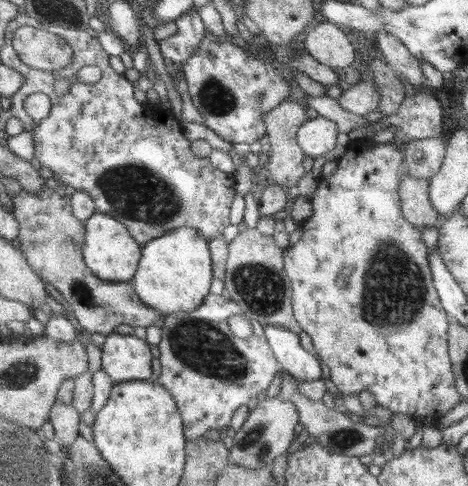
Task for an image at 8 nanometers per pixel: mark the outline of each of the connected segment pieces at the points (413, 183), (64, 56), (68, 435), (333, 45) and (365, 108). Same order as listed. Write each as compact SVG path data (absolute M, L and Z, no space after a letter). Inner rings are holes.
M405 174L398 189L403 217L420 232L424 227L435 226L439 217L429 199L429 181Z
M21 27L13 36L16 54L31 68L58 71L72 62L71 47L56 34L34 27Z
M55 403L49 412L49 420L53 424L56 440L69 447L79 435L80 413L70 404Z
M320 19L306 34L304 48L308 55L332 69L350 67L356 60L354 48L338 25Z
M360 82L360 84L356 84L352 88L343 91L338 98L338 102L344 110L365 116L365 114L377 110L380 95L378 94L376 86L366 84L366 82Z

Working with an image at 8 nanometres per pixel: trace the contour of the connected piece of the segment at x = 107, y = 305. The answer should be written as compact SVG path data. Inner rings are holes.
M44 185L37 195L22 189L12 202L10 212L19 224L19 249L39 278L52 285L70 304L70 310L73 310L82 330L107 337L120 324L147 327L163 322L166 316L144 304L136 295L132 282L104 282L85 265L84 222L73 216L71 204L54 189Z

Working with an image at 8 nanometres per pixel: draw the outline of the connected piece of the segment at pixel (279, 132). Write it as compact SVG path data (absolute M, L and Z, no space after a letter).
M287 99L278 107L263 114L263 121L267 128L266 136L270 140L269 159L263 175L269 182L279 184L286 189L297 186L300 177L305 173L305 155L297 144L296 134L300 125L307 119L305 108Z

